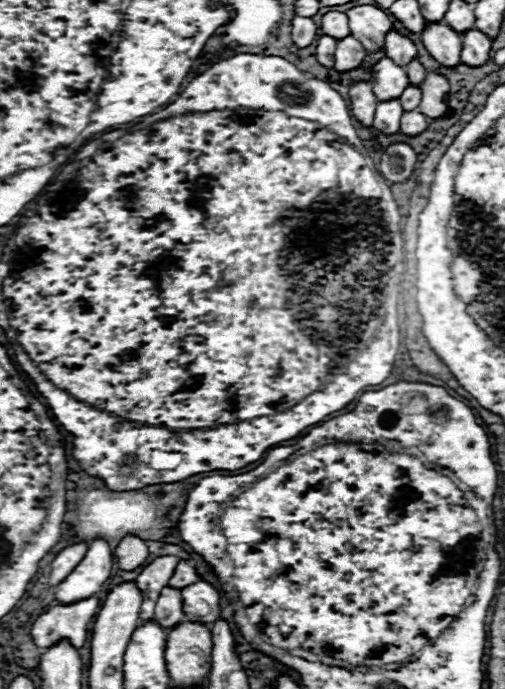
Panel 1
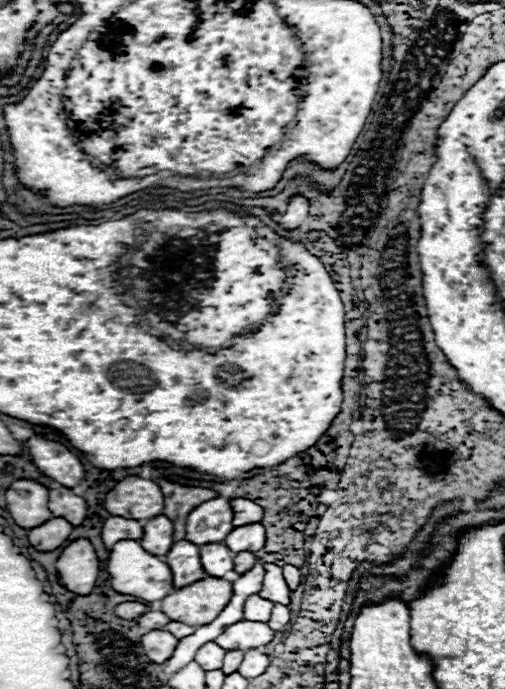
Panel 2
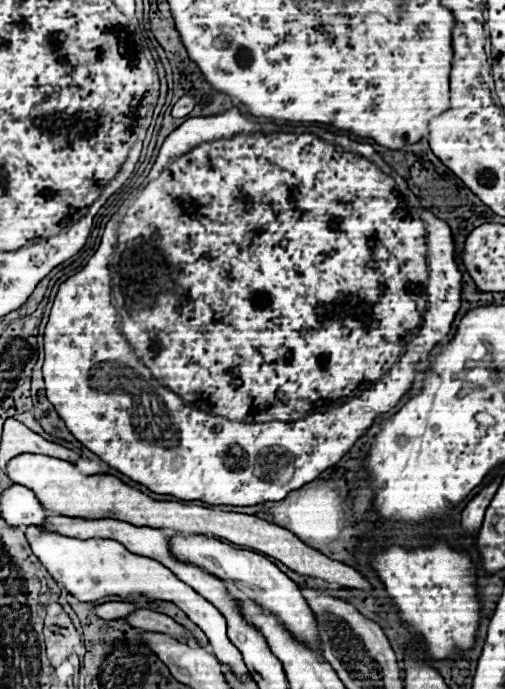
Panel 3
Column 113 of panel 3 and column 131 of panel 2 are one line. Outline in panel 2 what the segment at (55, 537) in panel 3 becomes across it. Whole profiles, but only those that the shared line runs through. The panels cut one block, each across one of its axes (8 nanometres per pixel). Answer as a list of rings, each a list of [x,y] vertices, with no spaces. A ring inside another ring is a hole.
[[[120,540],[112,546],[110,558],[108,558],[108,574],[110,574],[110,586],[120,594],[132,594],[142,598],[144,602],[162,600],[168,594],[174,592],[172,586],[172,574],[170,568],[158,560],[158,556],[146,552],[138,540]]]

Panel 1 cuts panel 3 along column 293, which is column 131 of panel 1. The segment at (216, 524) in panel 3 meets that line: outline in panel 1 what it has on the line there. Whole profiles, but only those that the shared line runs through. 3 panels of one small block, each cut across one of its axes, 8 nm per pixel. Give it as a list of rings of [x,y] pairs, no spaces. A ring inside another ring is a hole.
[[[126,534],[116,550],[114,550],[114,558],[120,566],[120,570],[134,570],[136,566],[144,564],[144,560],[148,558],[148,546],[142,538],[134,536],[134,534]]]

